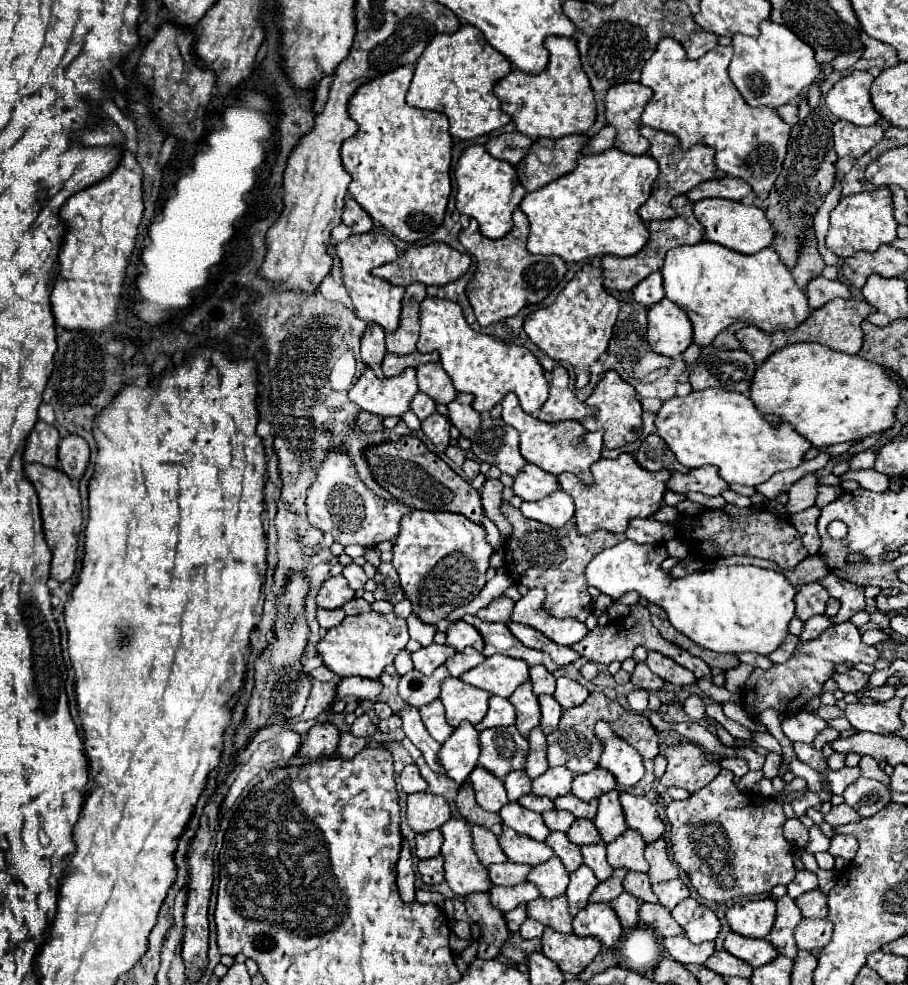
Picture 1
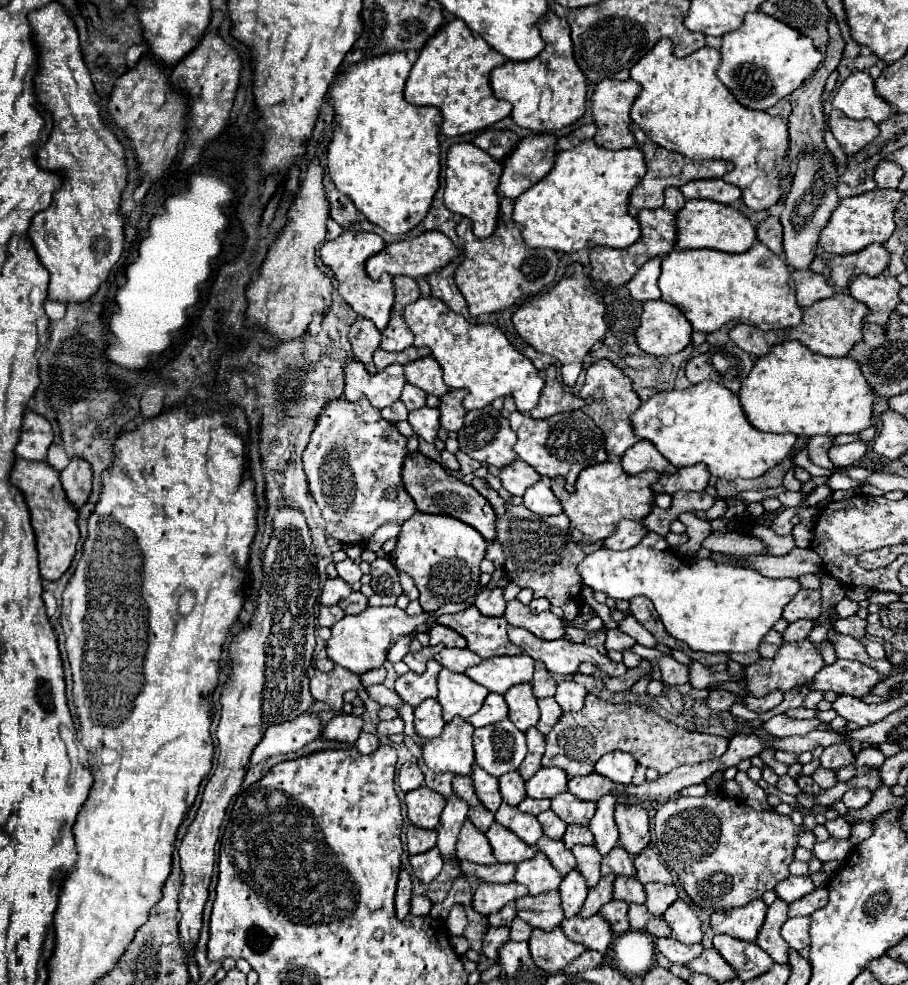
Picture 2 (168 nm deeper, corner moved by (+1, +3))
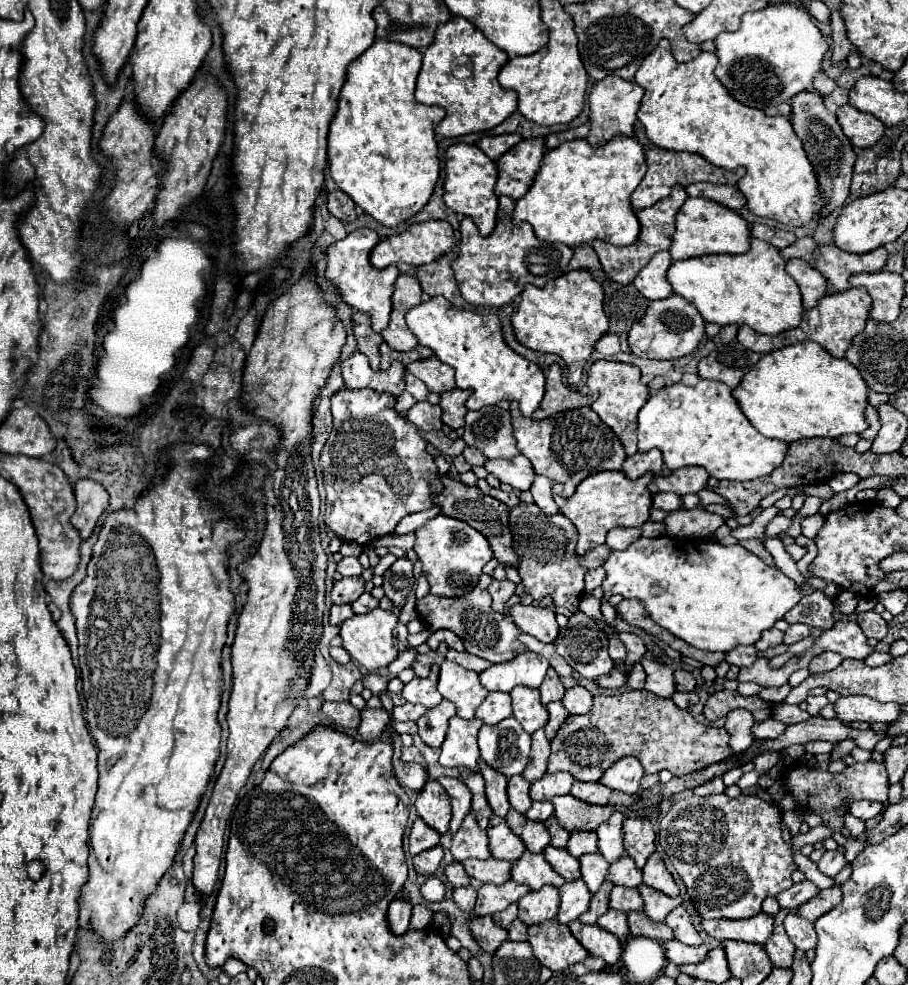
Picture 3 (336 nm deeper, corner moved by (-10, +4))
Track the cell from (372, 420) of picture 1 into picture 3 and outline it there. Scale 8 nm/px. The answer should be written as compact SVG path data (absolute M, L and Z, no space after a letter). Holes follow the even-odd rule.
M340 389L332 395L334 431L330 433L320 457L326 487L324 523L340 539L358 545L394 533L402 517L430 509L434 505L432 495L440 493L438 469L432 455L426 451L426 441L412 423L398 415L394 403L396 399L392 395L376 393L372 389Z

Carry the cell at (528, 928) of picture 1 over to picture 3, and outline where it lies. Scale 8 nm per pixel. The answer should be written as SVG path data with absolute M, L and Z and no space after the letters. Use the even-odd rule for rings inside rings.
M514 919L512 927L508 929L508 939L510 941L526 941L526 937L528 937L526 931L528 931L528 927L520 919Z

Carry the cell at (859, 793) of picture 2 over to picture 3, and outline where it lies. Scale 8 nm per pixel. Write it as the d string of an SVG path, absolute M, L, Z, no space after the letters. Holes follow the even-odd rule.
M854 801L852 807L850 807L850 813L862 821L868 821L876 815L880 815L884 809L882 803L876 803L876 801Z

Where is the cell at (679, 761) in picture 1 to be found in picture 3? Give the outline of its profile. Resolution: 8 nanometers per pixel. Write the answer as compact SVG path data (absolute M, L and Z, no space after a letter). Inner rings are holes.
M624 691L620 695L598 695L594 705L584 715L570 715L556 737L552 739L552 755L548 759L548 771L566 771L578 781L598 781L602 773L626 755L634 755L646 773L660 773L668 769L672 775L682 777L696 769L708 767L732 755L728 747L730 735L722 727L710 727L698 723L688 711L680 711L670 699L660 699L650 691Z

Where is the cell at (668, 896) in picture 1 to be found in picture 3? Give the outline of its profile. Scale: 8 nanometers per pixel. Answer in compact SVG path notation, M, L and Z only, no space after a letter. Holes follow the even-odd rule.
M640 885L638 891L644 899L644 913L652 921L664 921L666 915L682 903L682 897L668 897L648 885Z

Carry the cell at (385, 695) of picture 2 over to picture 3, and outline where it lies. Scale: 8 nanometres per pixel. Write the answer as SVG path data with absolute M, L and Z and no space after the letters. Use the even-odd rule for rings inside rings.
M376 671L376 673L364 675L362 683L364 683L364 687L368 687L374 695L378 695L380 691L386 691L386 685L388 685L388 673L386 673L386 671Z

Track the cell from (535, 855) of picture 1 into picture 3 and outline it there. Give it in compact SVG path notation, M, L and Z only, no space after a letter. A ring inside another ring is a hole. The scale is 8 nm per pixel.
M492 815L486 833L488 833L488 841L490 841L490 853L496 859L504 859L504 861L514 863L526 851L522 839L512 835L504 817Z

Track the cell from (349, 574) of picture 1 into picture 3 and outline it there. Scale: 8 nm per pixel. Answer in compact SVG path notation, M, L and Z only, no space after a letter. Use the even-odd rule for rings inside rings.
M342 557L342 561L338 561L336 571L340 575L362 575L364 569L356 557Z

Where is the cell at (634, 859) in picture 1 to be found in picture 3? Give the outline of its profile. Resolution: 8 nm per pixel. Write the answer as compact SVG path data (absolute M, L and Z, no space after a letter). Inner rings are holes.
M622 855L616 863L612 863L608 867L608 881L612 881L614 885L622 885L622 887L638 887L642 883L642 871L636 869L636 865L632 863L632 857Z

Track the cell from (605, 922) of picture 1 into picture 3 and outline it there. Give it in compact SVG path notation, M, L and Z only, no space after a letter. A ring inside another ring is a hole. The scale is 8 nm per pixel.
M572 921L568 927L570 927L572 935L582 943L582 947L590 955L602 957L606 961L606 965L614 965L620 959L622 945L608 931L600 929L598 925L584 925L580 921Z

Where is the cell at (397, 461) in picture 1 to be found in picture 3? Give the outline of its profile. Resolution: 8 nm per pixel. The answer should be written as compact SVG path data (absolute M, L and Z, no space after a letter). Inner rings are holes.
M448 475L442 477L442 483L444 483L444 491L440 495L432 497L432 501L442 509L442 513L448 515L448 517L460 519L460 521L468 523L470 527L474 527L476 531L480 531L488 539L490 549L492 549L494 557L498 559L498 563L518 567L520 561L518 561L518 555L512 549L512 533L510 533L510 527L508 527L508 507L504 503L484 495L478 487L472 489L472 487L460 483L460 481L452 481Z

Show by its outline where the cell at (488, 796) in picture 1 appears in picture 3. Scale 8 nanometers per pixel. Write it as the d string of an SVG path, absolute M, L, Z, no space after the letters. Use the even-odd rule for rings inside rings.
M480 761L480 773L486 781L486 799L488 805L492 807L494 815L498 817L506 817L510 803L508 803L508 795L506 795L506 787L508 787L508 779L504 775L500 775L498 771L494 771L492 767L488 767L484 761Z

